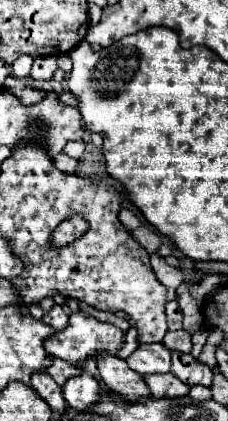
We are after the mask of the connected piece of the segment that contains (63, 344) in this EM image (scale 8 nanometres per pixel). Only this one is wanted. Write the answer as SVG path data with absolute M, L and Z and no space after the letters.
M82 311L70 313L70 321L62 331L56 331L46 339L44 349L72 365L82 365L94 351L108 351L114 355L124 343L124 333L112 323L94 319Z

